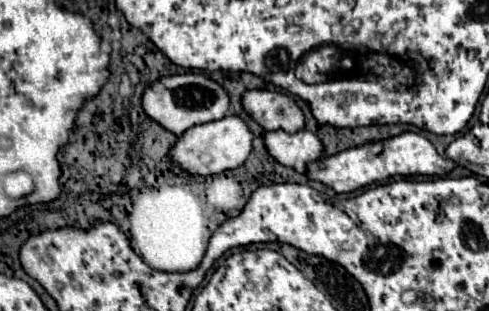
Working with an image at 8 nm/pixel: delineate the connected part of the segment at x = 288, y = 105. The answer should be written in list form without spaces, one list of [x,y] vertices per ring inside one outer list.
[[[246,91],[242,95],[242,107],[266,131],[284,129],[288,133],[296,133],[298,129],[304,129],[300,107],[280,91]]]

